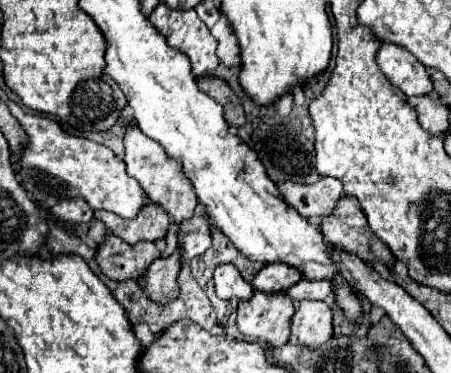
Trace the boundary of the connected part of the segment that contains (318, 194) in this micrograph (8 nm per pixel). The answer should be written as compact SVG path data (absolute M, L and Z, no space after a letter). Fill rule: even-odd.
M323 177L315 185L299 185L299 183L277 183L279 193L285 203L295 207L299 215L305 219L321 219L329 215L343 193L341 183L335 177Z

